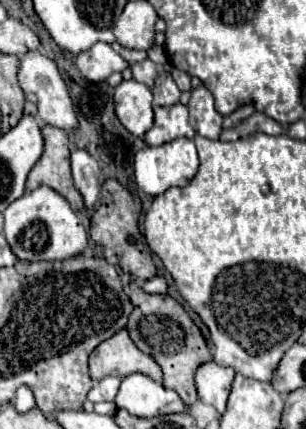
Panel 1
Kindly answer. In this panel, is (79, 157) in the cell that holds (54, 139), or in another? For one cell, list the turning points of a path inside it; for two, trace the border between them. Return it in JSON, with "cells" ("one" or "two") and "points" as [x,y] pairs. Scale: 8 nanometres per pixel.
{"cells":"two","points":[[72,147],[70,156],[70,166],[72,169],[73,183],[75,184],[77,191],[79,191],[79,193],[81,193],[82,195],[85,211]]}

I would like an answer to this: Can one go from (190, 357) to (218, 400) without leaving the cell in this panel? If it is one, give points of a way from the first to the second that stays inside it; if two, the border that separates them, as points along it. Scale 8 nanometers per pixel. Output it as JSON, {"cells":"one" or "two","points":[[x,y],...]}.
{"cells":"two","points":[[198,398],[198,391],[194,380],[196,370],[199,368],[199,365],[202,365],[203,363],[212,360]]}

